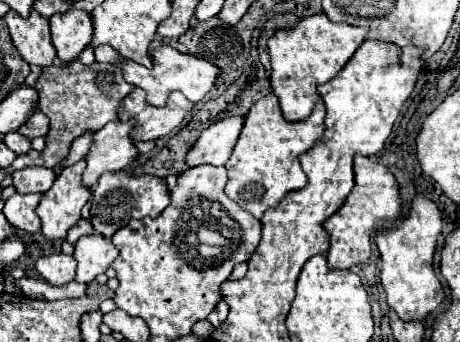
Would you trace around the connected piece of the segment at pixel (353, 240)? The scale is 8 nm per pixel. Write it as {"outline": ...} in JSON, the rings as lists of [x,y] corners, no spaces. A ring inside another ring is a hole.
{"outline":[[[362,154],[354,156],[354,188],[344,200],[342,208],[334,212],[322,226],[330,236],[330,248],[328,248],[328,266],[336,270],[348,270],[356,264],[362,264],[372,254],[370,236],[376,230],[376,226],[384,222],[394,222],[400,216],[400,194],[396,178],[390,174],[390,170]]]}

